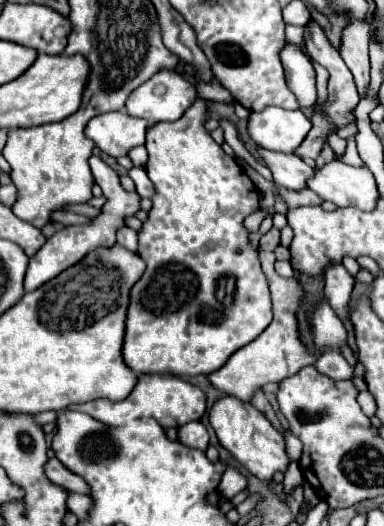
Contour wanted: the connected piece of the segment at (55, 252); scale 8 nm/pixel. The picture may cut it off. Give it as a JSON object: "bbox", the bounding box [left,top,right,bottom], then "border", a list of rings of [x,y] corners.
{"bbox":[25,156,139,292],"border":[[[91,156],[89,166],[91,166],[91,172],[95,176],[95,182],[103,188],[103,196],[107,198],[107,204],[103,206],[103,212],[93,220],[93,224],[89,224],[89,226],[67,226],[65,230],[47,238],[47,242],[41,246],[41,250],[37,250],[31,256],[31,262],[29,262],[29,268],[27,268],[27,282],[25,282],[27,292],[39,288],[47,280],[51,280],[57,274],[61,274],[63,270],[67,270],[67,266],[73,266],[75,262],[79,262],[85,254],[95,250],[95,246],[113,246],[115,244],[115,232],[123,226],[123,218],[133,216],[139,210],[139,196],[123,190],[117,172],[109,164],[105,164],[99,156]]]}

